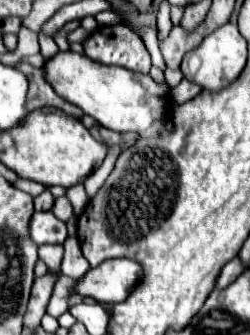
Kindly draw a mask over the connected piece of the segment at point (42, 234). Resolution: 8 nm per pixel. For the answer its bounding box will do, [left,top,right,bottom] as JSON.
[30,211,68,245]

